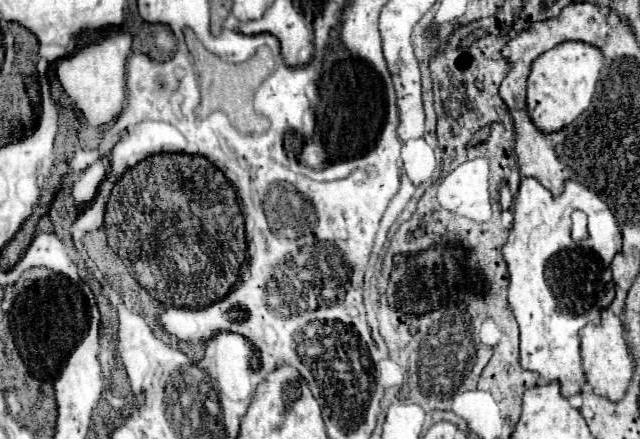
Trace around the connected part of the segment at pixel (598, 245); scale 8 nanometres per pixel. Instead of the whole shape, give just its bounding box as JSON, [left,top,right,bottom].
[503,178,621,396]

